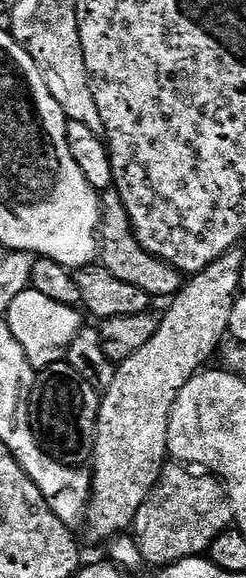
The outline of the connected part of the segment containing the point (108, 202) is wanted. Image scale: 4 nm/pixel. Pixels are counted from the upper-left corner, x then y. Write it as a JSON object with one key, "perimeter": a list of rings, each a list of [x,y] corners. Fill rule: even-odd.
{"perimeter":[[[108,187],[102,193],[102,220],[98,234],[98,257],[105,269],[110,271],[122,283],[130,283],[142,291],[146,291],[149,298],[171,298],[180,292],[182,274],[180,270],[168,265],[162,259],[150,255],[138,243],[132,224],[128,221],[128,212],[122,203],[120,193],[115,187]]]}

